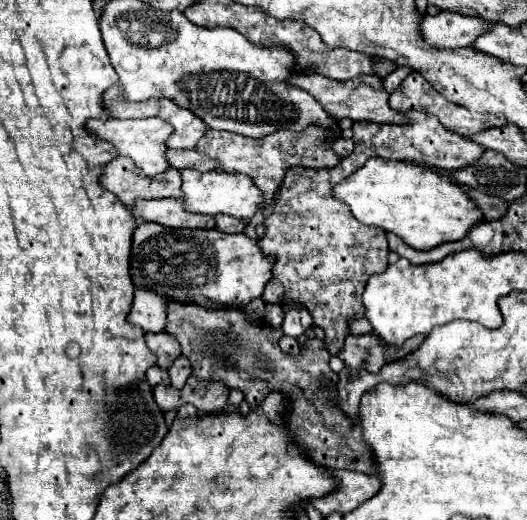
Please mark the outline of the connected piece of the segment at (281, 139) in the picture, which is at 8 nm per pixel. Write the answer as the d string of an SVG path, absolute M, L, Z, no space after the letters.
M308 125L300 133L290 131L290 129L280 129L280 131L274 131L272 135L262 137L262 139L250 139L250 137L228 133L228 131L208 129L204 133L204 137L198 141L196 151L218 161L220 171L246 173L254 181L254 185L262 191L264 201L262 201L260 209L266 209L272 203L276 189L282 183L282 175L288 167L294 167L294 165L310 167L310 169L332 169L332 167L336 167L340 163L340 157L332 151L334 141L336 141L336 137L330 129L316 127L316 125Z

